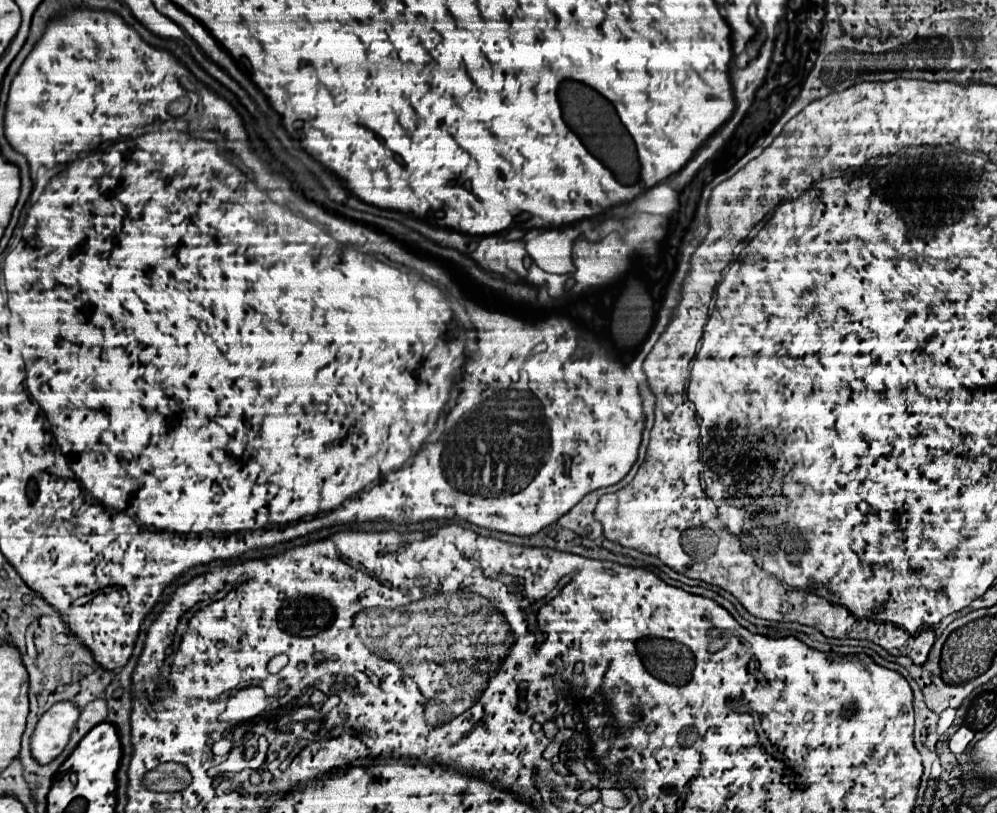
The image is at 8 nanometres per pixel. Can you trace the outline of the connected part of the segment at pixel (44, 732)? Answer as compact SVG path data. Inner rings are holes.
M60 702L54 704L36 724L36 730L30 738L32 758L38 764L50 764L68 744L72 728L76 726L76 716L80 710L74 704Z

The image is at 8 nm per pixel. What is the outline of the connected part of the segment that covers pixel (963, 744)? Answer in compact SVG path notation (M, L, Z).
M962 726L956 734L952 734L952 738L950 738L950 750L954 754L962 754L968 748L968 744L972 742L972 738L974 738L974 732L968 730L966 726Z

